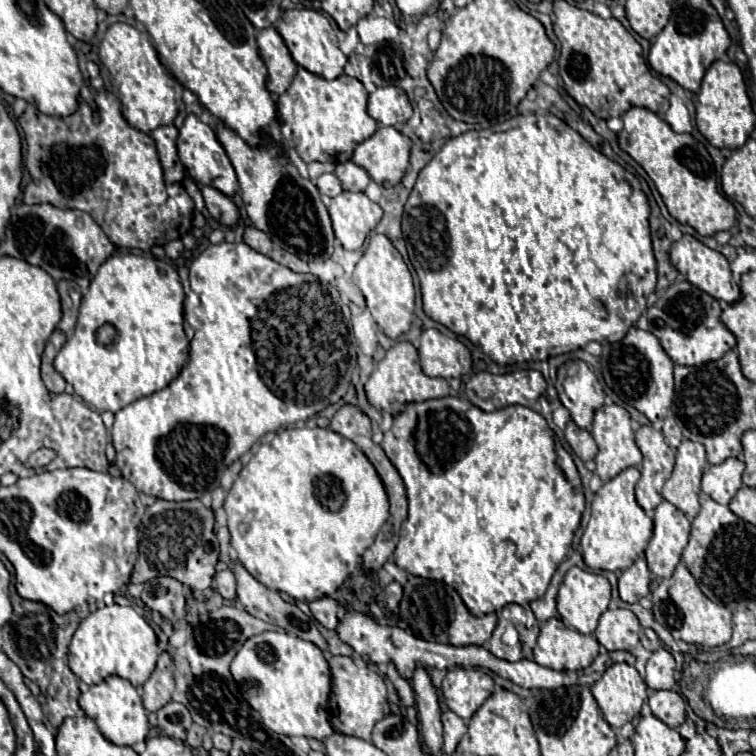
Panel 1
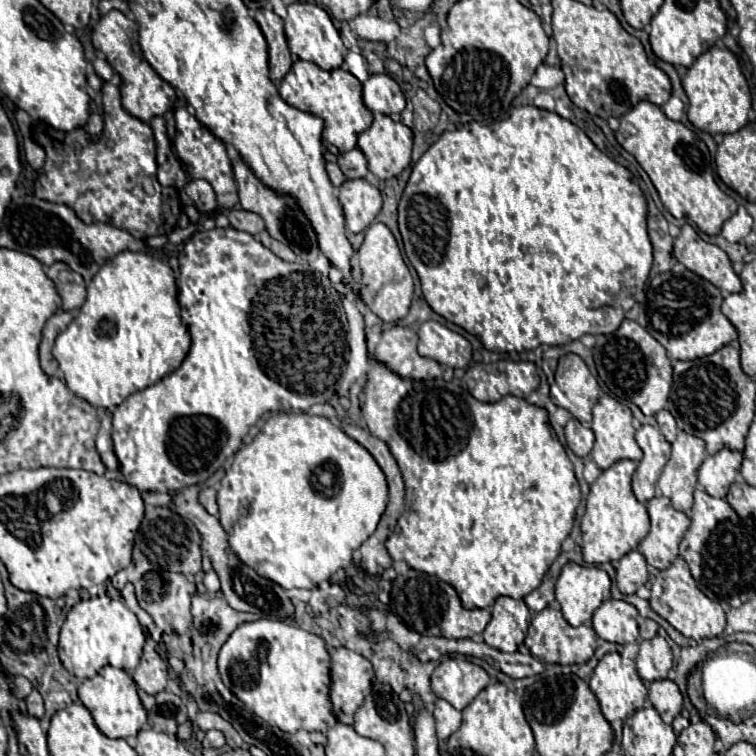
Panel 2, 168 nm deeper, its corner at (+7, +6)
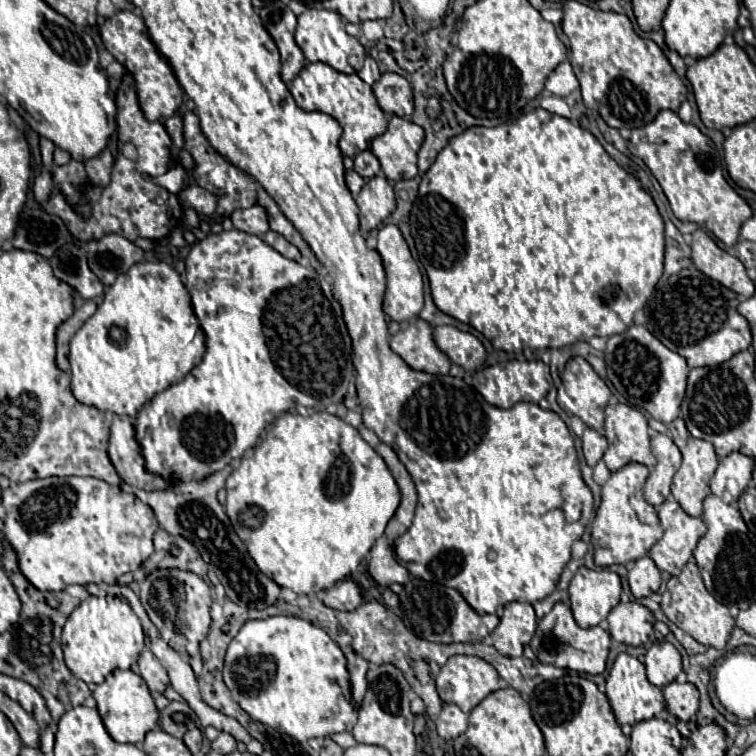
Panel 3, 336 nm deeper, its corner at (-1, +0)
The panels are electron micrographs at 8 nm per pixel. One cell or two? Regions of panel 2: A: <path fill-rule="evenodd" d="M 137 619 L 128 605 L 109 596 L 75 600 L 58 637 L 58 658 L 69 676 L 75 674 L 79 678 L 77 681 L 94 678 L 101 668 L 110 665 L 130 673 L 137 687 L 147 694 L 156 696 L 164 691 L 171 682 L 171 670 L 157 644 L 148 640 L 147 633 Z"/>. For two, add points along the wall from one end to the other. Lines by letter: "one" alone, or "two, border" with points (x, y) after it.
A: two, border (147, 639), (143, 645), (139, 661), (129, 672)

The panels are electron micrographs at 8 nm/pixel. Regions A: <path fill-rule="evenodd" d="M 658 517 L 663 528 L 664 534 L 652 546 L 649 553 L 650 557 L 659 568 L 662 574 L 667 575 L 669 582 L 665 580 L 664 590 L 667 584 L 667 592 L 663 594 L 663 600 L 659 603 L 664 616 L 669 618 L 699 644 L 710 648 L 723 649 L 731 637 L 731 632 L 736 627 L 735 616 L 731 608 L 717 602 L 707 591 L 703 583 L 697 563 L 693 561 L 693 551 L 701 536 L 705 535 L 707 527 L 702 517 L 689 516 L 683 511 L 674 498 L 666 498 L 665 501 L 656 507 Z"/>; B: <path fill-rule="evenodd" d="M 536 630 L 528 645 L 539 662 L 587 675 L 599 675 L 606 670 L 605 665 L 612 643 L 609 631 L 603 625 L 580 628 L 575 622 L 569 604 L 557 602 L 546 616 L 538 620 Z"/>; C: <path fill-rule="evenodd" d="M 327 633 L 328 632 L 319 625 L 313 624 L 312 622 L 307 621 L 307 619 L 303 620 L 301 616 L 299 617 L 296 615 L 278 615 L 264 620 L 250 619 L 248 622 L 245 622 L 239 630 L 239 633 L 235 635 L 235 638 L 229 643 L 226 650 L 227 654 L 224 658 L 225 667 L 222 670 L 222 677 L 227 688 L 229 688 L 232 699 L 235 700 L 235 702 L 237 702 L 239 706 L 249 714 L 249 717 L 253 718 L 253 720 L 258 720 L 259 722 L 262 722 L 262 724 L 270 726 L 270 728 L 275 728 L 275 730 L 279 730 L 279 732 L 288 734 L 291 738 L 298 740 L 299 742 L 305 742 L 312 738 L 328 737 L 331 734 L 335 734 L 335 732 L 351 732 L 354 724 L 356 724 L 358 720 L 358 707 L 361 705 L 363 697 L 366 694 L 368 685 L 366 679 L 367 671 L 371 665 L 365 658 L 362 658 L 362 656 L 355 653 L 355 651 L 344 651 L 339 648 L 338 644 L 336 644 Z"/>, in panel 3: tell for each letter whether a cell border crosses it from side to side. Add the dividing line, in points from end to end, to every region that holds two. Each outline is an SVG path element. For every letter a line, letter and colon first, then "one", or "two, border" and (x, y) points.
A: two, border (692, 560), (677, 574), (670, 574), (668, 576)
B: one
C: two, border (345, 651), (343, 655), (348, 671), (351, 701), (357, 707)

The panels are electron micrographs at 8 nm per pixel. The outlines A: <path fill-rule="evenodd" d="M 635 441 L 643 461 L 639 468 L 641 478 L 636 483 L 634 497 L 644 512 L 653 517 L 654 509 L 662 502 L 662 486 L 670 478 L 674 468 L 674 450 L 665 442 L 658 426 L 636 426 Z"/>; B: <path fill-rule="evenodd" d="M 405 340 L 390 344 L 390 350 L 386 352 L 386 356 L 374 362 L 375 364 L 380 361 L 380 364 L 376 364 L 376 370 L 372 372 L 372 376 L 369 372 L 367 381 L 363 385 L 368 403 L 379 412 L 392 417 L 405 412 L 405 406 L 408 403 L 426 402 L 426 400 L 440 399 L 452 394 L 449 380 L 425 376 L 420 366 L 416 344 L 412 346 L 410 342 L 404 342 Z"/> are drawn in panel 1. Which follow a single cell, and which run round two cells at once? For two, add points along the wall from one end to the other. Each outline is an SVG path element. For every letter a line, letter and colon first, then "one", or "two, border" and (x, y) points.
A: one
B: one

